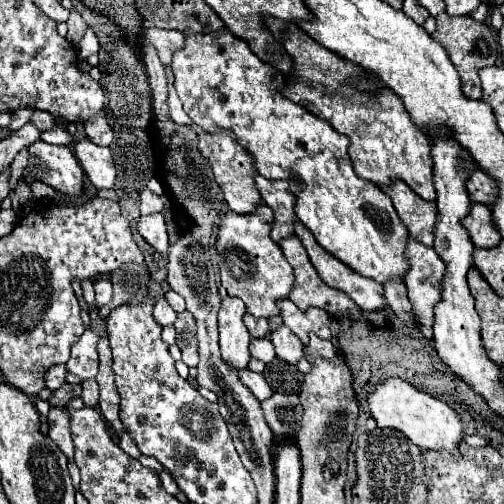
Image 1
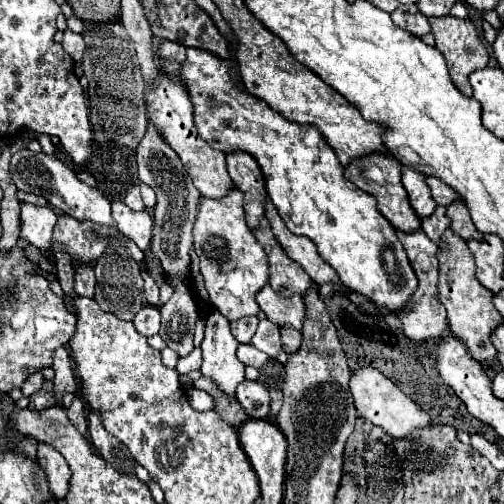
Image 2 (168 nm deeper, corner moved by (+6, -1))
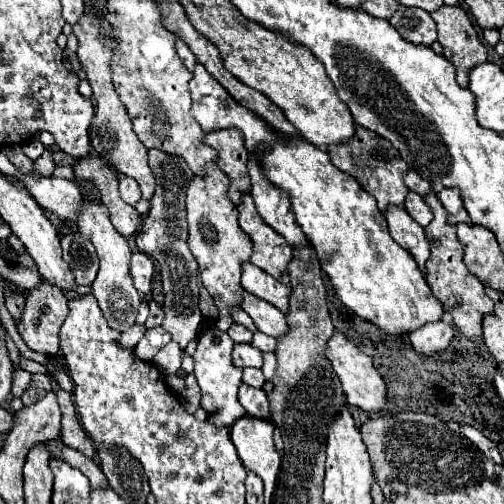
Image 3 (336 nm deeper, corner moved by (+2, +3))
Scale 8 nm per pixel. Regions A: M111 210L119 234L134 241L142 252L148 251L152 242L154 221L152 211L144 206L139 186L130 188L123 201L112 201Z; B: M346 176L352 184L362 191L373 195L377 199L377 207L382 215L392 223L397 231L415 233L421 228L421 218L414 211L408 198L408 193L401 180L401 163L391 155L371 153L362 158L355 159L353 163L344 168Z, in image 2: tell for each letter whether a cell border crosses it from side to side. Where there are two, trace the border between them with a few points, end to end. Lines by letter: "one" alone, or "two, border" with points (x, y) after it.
A: two, border (122, 202), (133, 210), (147, 209)
B: one

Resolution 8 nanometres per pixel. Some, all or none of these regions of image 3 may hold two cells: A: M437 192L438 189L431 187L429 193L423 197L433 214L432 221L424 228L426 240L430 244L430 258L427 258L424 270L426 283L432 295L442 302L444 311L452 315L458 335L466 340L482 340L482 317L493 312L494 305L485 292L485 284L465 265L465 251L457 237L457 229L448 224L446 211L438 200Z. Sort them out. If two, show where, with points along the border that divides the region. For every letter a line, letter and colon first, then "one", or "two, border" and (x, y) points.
A: one

